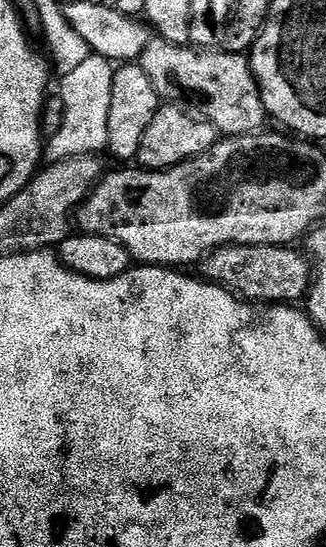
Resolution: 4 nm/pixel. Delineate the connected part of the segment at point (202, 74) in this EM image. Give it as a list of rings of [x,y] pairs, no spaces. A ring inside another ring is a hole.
[[[154,36],[144,48],[140,65],[152,80],[159,99],[166,100],[170,85],[179,86],[186,94],[198,94],[206,109],[205,121],[209,122],[219,135],[252,134],[263,129],[268,115],[258,82],[250,67],[250,59],[245,54],[227,54],[221,48],[195,48],[189,44],[172,46],[164,39]]]

